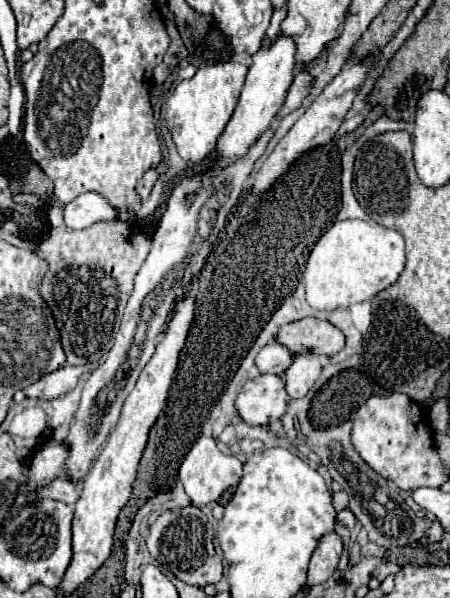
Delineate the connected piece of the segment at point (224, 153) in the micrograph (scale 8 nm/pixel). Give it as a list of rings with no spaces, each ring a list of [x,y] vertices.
[[[278,33],[278,37],[268,47],[260,47],[260,51],[252,55],[252,65],[248,69],[236,111],[228,121],[222,137],[218,139],[214,165],[226,167],[232,161],[244,157],[248,147],[258,139],[258,135],[268,127],[272,127],[276,113],[286,99],[286,91],[294,79],[294,73],[296,73],[296,43],[292,37],[286,37],[284,33]]]

